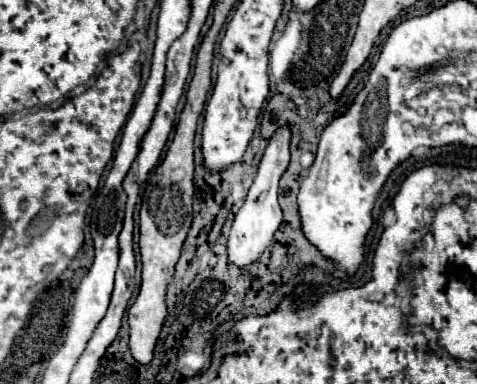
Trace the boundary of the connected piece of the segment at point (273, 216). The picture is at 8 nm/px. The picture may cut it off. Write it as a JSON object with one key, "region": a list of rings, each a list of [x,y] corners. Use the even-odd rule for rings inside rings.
{"region":[[[283,125],[269,139],[269,145],[267,145],[267,149],[261,157],[261,163],[259,163],[257,177],[247,193],[243,207],[235,215],[227,249],[229,249],[229,261],[241,269],[247,269],[273,243],[273,233],[279,229],[279,225],[283,221],[277,193],[279,193],[279,181],[281,181],[281,177],[287,171],[289,161],[291,161],[289,147],[291,147],[291,127]]]}

